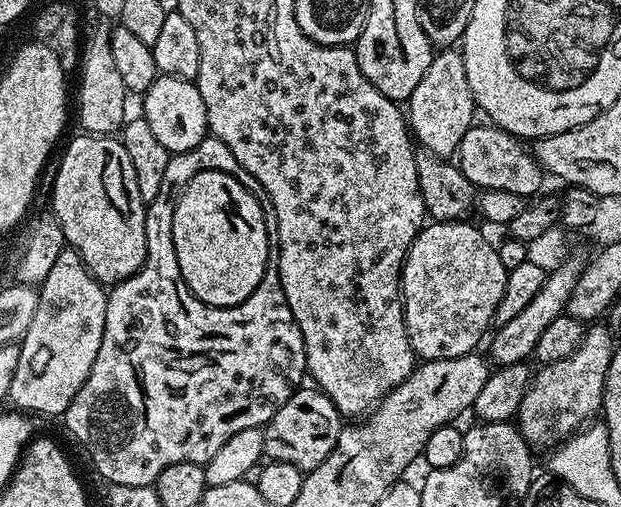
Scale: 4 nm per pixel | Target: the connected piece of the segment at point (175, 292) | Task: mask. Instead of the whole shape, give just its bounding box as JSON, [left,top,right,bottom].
[62,135,306,488]

